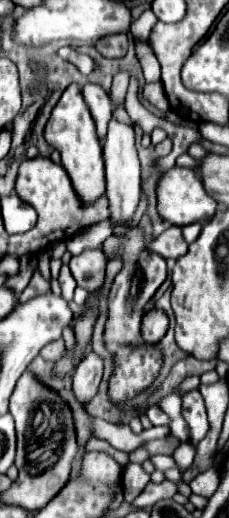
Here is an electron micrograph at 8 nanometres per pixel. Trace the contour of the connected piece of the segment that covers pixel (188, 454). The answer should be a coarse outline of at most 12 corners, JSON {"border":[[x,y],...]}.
{"border":[[182,442],[174,450],[176,464],[182,470],[194,462],[192,444]]}

